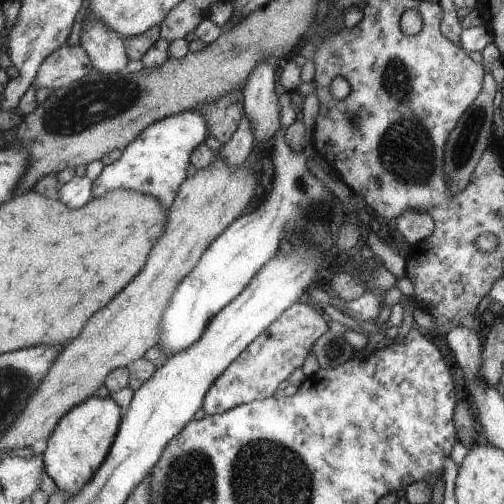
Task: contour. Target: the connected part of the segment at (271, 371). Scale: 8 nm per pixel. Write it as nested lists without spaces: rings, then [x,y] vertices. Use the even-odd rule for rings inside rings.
[[[292,304],[260,337],[256,338],[238,356],[237,360],[213,382],[212,388],[205,394],[204,406],[208,415],[225,413],[234,407],[272,397],[278,384],[282,384],[292,370],[300,368],[310,354],[312,344],[328,332],[326,320],[322,314],[305,304]]]

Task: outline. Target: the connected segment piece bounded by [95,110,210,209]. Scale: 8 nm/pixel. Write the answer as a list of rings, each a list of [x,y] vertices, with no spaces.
[[[198,110],[184,111],[153,122],[130,143],[117,163],[105,166],[95,180],[95,196],[105,197],[116,189],[124,189],[153,196],[161,202],[162,207],[170,209],[180,186],[186,180],[184,168],[188,168],[190,156],[208,135],[209,122]]]

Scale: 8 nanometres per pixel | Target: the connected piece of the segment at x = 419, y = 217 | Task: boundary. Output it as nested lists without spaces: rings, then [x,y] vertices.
[[[405,210],[395,222],[404,240],[413,247],[417,247],[420,241],[427,239],[435,229],[435,220],[426,211]]]

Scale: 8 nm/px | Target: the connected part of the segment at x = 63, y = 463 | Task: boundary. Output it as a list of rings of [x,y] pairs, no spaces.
[[[97,395],[74,407],[62,419],[43,446],[46,471],[58,488],[75,494],[81,492],[108,460],[124,420],[124,408],[116,400],[110,396],[100,398]]]

